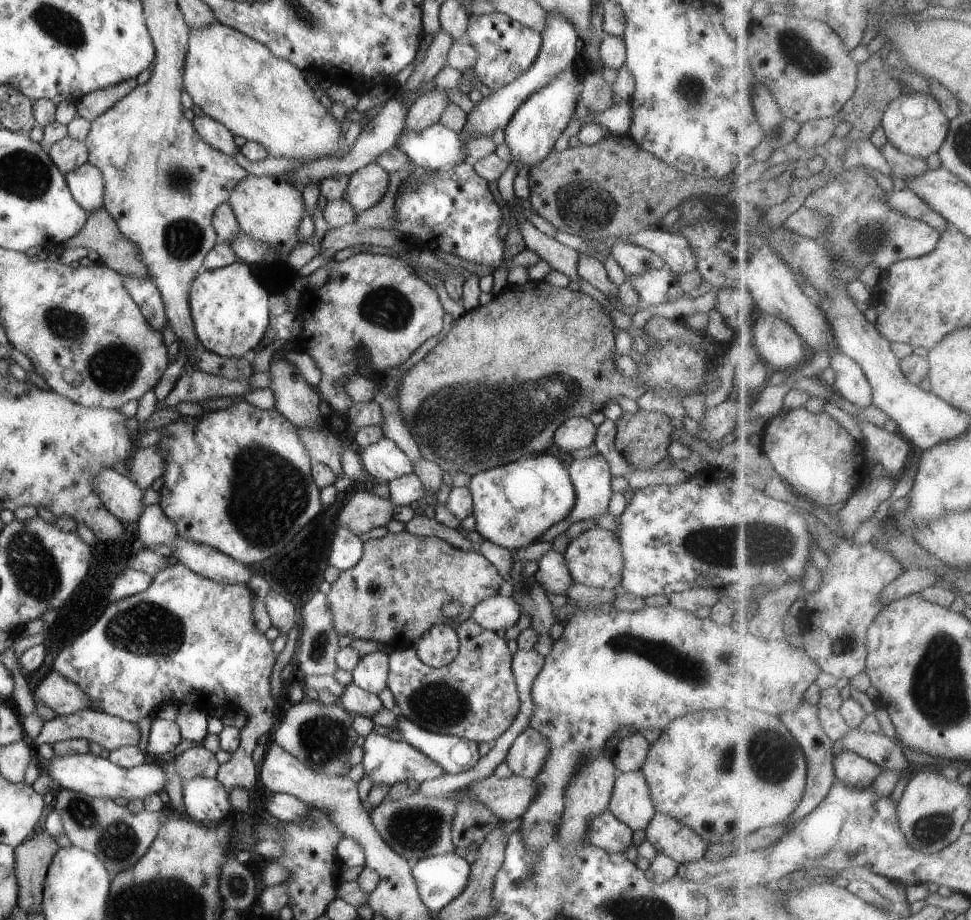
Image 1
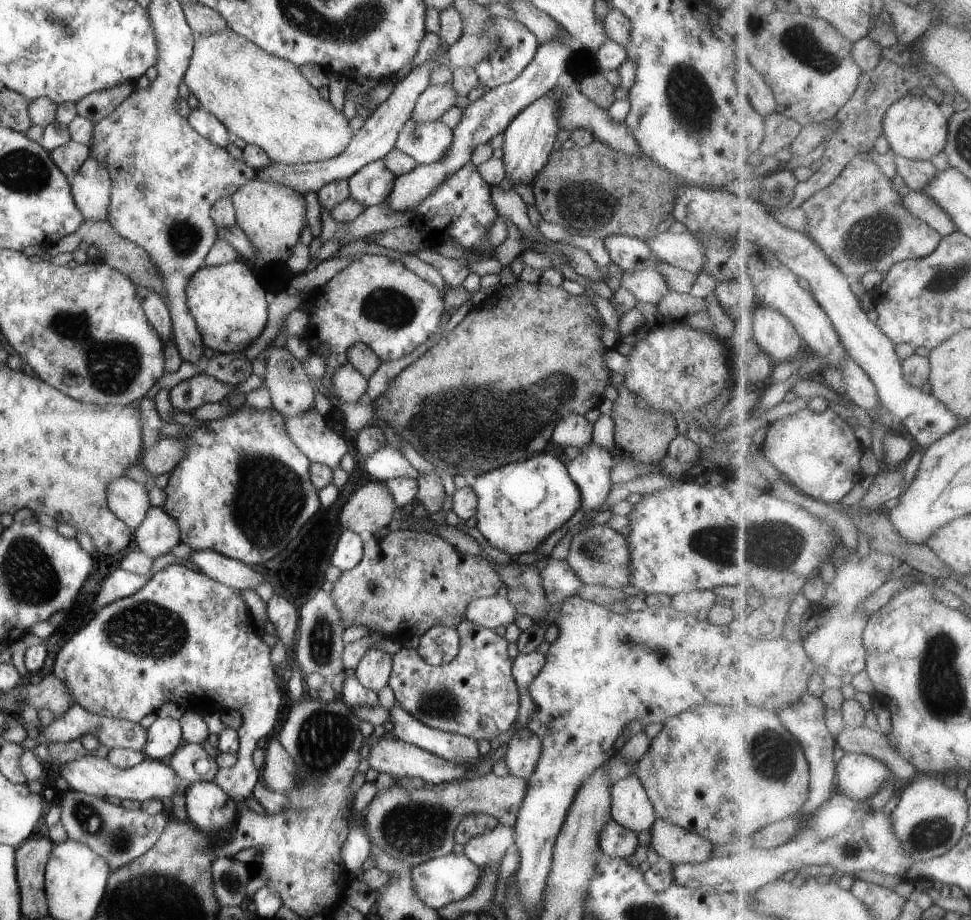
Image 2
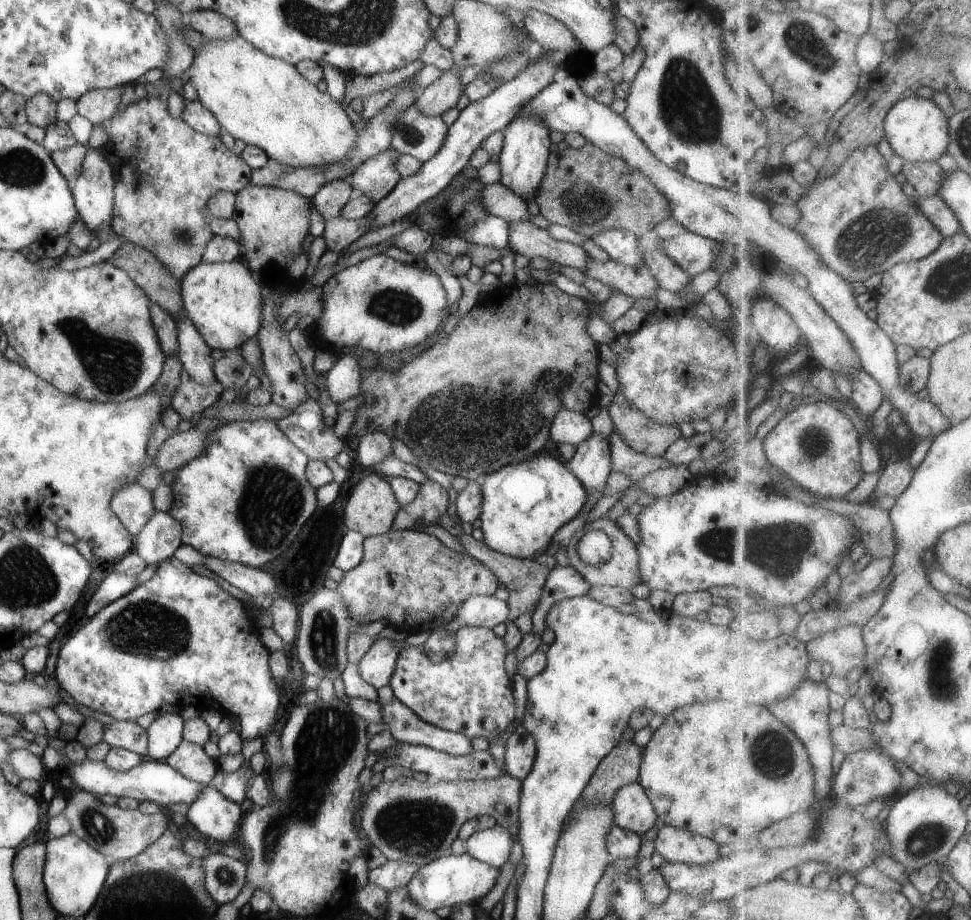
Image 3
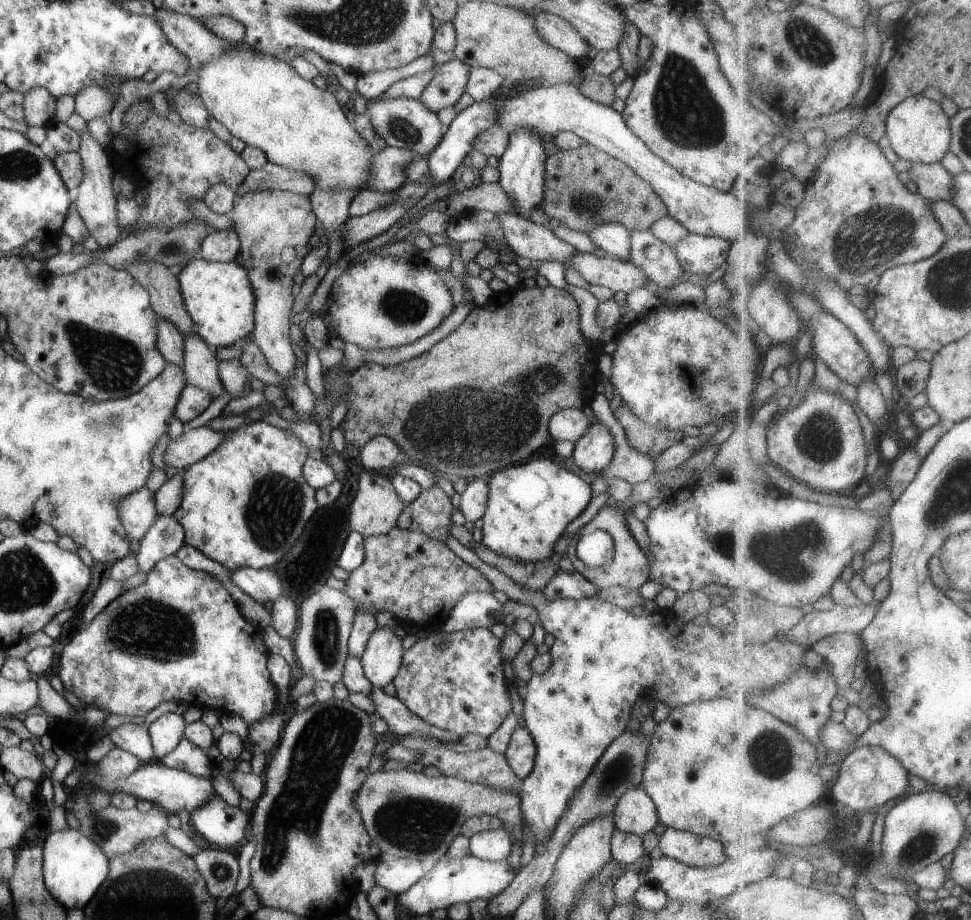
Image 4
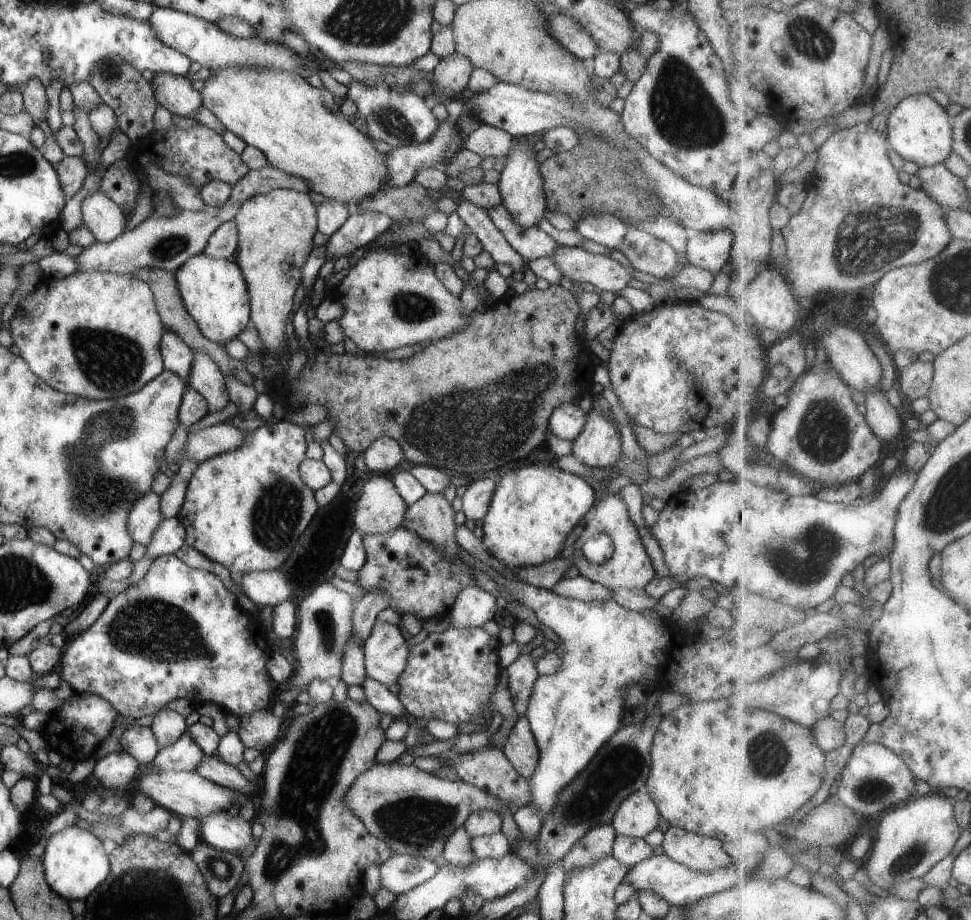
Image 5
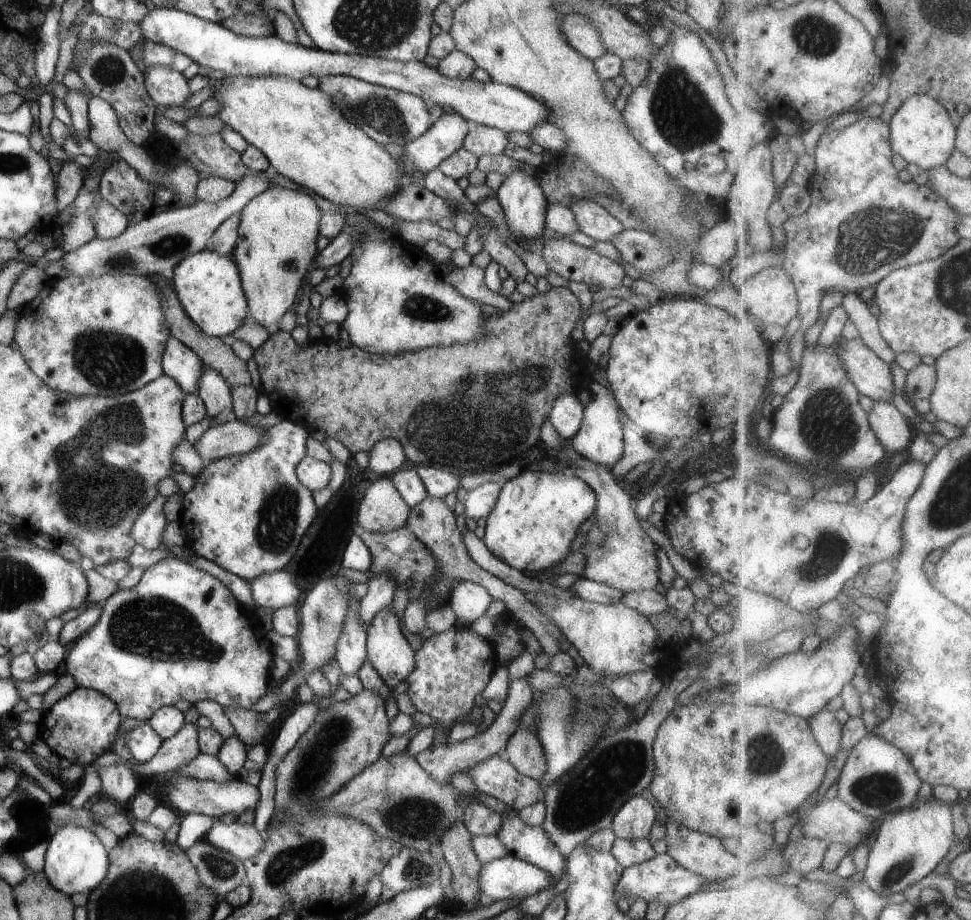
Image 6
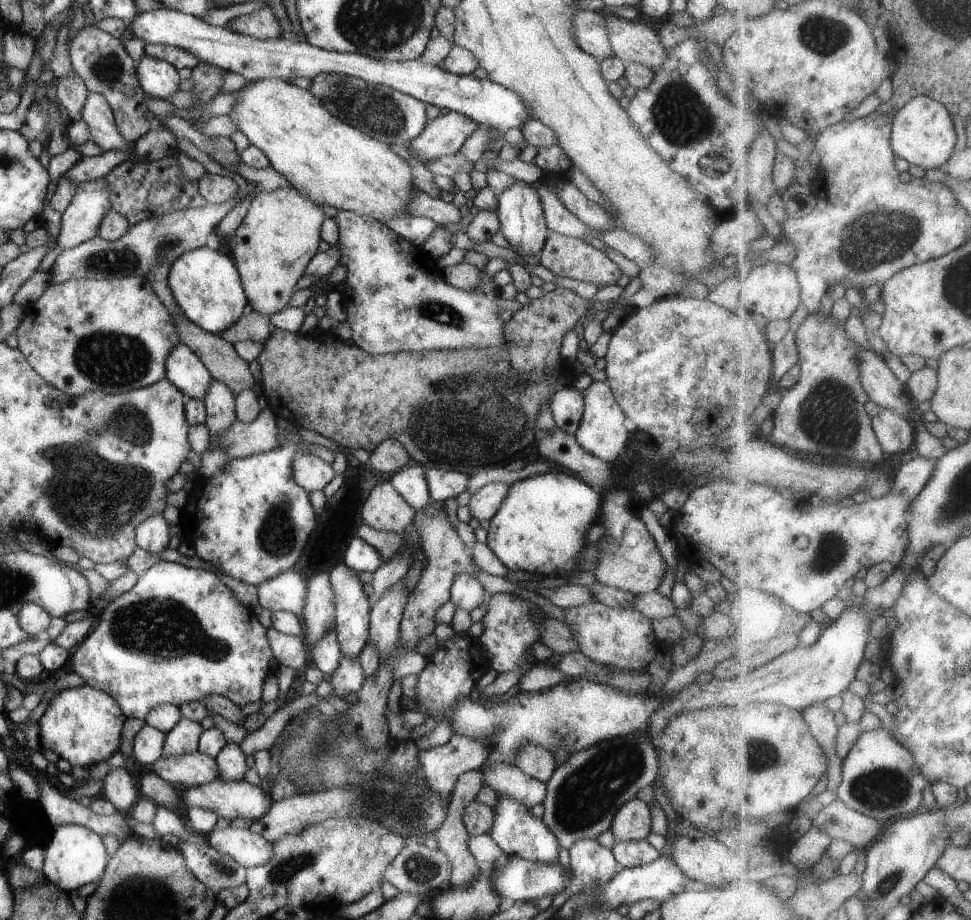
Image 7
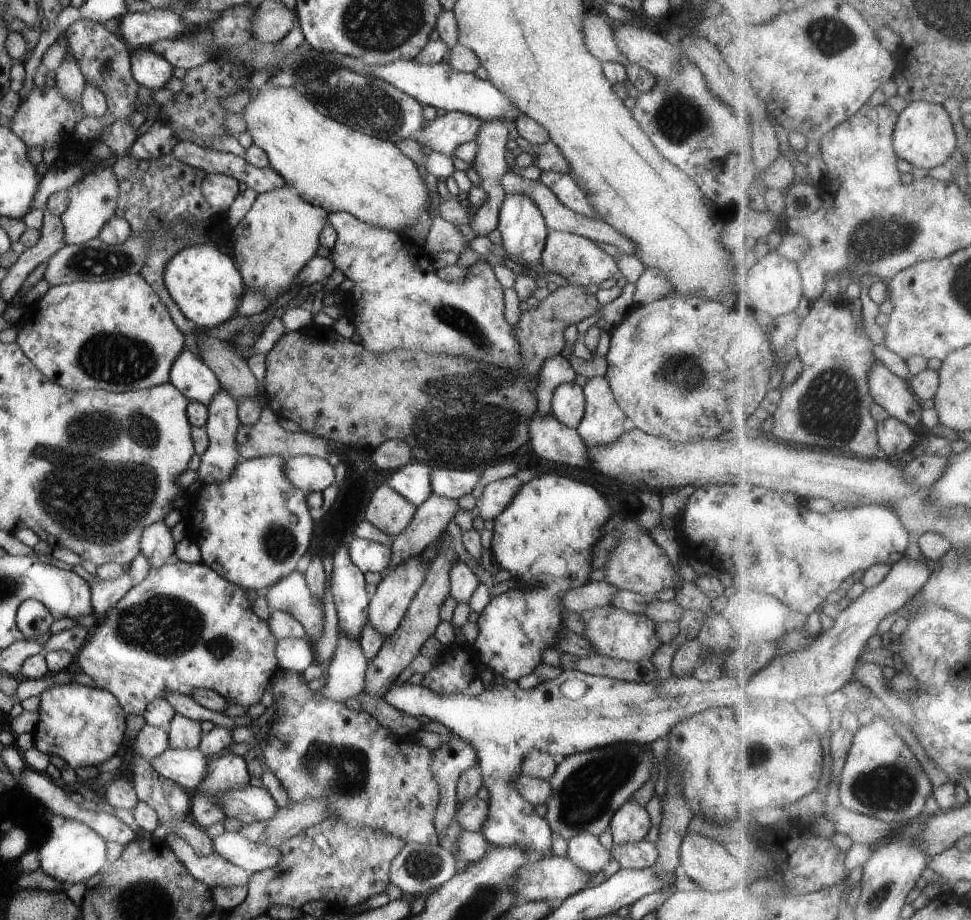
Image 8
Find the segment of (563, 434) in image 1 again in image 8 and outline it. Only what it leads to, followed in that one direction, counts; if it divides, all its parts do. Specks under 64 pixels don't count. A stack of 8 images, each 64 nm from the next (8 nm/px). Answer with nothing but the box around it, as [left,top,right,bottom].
[551,382,585,429]

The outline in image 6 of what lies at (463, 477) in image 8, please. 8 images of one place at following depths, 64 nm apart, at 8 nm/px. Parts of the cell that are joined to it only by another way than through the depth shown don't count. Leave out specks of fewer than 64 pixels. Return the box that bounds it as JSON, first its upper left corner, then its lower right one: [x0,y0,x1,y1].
[415,465,461,500]

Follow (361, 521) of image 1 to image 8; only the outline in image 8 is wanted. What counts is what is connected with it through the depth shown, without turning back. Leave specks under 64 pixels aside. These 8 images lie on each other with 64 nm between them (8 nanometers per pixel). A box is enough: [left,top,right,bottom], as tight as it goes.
[366,484,416,540]

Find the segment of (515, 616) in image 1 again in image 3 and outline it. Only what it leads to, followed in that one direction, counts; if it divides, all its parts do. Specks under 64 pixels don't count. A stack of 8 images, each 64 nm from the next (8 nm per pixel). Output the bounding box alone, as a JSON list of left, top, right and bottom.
[443,595,510,633]

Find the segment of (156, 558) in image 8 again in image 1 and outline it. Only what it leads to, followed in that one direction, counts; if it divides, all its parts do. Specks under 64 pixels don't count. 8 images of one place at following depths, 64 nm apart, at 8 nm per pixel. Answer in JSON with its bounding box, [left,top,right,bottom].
[91,468,144,526]

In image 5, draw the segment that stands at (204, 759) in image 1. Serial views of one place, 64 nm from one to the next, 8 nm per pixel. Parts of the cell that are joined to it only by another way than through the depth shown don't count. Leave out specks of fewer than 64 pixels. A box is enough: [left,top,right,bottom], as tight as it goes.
[141,732,205,773]

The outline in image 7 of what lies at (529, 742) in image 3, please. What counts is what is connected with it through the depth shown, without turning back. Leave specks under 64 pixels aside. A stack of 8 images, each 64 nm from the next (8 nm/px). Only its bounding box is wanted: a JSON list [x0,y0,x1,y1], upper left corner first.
[513,743,556,783]

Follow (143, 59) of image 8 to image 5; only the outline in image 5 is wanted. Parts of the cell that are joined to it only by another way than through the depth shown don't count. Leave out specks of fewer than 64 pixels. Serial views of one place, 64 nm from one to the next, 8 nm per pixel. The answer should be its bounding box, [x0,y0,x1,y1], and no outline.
[150,73,203,119]

